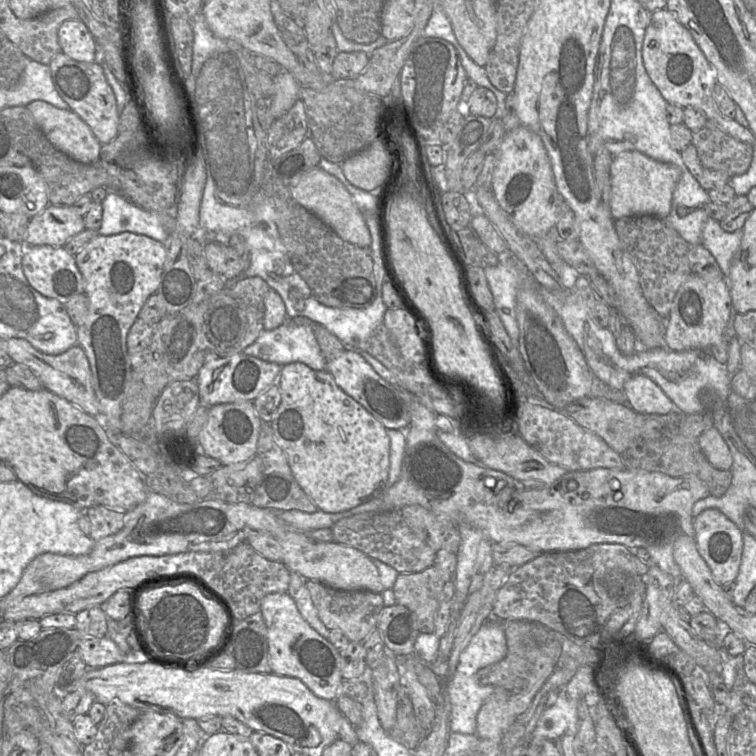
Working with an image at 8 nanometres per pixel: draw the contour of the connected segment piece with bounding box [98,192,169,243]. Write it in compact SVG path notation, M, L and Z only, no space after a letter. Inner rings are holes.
M108 192L102 201L102 207L102 223L98 229L100 235L132 232L162 243L169 237L157 212L139 207L122 193Z

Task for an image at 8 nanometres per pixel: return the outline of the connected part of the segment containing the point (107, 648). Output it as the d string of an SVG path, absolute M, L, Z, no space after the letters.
M107 636L84 638L76 648L76 652L87 668L102 668L126 660L126 655Z

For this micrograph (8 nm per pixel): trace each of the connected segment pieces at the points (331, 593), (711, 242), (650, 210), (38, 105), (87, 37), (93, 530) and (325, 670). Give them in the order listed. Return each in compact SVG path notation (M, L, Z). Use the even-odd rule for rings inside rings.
M305 580L304 585L310 593L319 618L329 630L340 630L350 642L360 642L376 629L378 614L385 606L380 593L368 590L335 590L315 580Z
M708 217L702 231L702 244L715 257L722 274L728 276L732 262L739 250L743 230L724 231L719 222Z
M625 151L613 157L610 176L610 211L614 220L637 215L667 218L679 179L679 169L675 165L654 160L639 151Z
M41 100L32 101L27 107L38 127L58 150L83 164L100 159L102 144L76 113Z
M66 20L58 30L61 51L80 62L94 62L97 41L81 20Z
M91 506L84 510L84 514L90 521L89 537L95 542L116 534L124 526L124 513L105 506Z
M287 592L266 595L262 599L260 612L268 630L272 673L298 678L317 697L335 701L343 681L339 650L307 623Z

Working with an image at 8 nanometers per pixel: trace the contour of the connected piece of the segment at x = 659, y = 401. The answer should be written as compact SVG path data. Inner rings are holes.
M635 374L624 384L623 391L627 404L643 414L668 414L671 411L682 413L664 391L648 376Z

